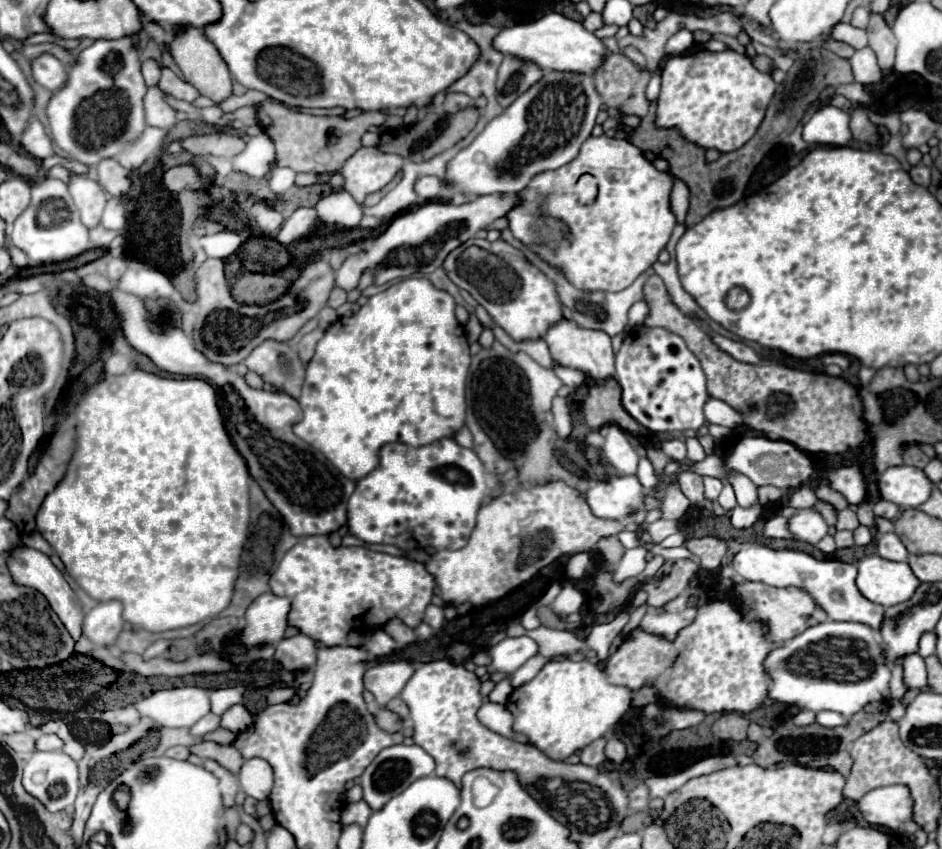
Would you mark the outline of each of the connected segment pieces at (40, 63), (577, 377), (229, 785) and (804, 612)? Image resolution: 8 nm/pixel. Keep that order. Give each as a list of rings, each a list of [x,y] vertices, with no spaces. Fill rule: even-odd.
[[[42,55],[32,61],[32,75],[34,79],[46,87],[48,91],[56,93],[66,85],[68,79],[68,69],[62,61],[58,61],[52,55]]]
[[[554,365],[554,371],[556,371],[556,375],[562,379],[562,383],[568,385],[568,387],[572,387],[572,389],[580,387],[580,385],[584,383],[584,379],[586,379],[586,375],[584,375],[582,371],[578,371],[578,369],[570,369],[570,367],[562,367],[562,365]]]
[[[206,759],[206,761],[204,761],[204,767],[206,767],[212,775],[216,775],[216,779],[220,781],[220,791],[222,791],[222,797],[224,797],[224,805],[226,805],[226,807],[232,807],[232,805],[234,805],[234,797],[236,797],[236,793],[238,793],[238,789],[240,789],[238,777],[236,777],[234,773],[228,773],[228,769],[224,769],[222,765],[218,765],[218,763],[212,761],[212,759]]]
[[[740,581],[736,585],[730,587],[730,591],[740,599],[742,611],[744,613],[754,613],[754,619],[762,619],[770,625],[770,633],[768,639],[776,641],[776,643],[784,643],[796,635],[800,635],[802,631],[824,623],[828,619],[828,615],[824,613],[824,609],[820,605],[814,603],[814,599],[810,597],[808,591],[800,589],[800,587],[770,587],[764,583],[752,583],[752,581]]]

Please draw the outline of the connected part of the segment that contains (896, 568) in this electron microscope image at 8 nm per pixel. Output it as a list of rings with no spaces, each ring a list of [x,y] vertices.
[[[870,555],[858,561],[858,589],[866,599],[892,607],[908,601],[920,585],[908,563],[888,561],[880,555]]]

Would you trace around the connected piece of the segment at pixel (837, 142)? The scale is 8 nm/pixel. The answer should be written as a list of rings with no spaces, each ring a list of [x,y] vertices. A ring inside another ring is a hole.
[[[826,105],[812,113],[812,117],[804,123],[802,139],[810,145],[828,145],[828,147],[842,147],[852,139],[850,133],[850,113]]]

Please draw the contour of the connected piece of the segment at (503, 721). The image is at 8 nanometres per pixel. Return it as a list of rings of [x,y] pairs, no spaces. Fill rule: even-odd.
[[[486,701],[480,711],[478,711],[478,719],[492,731],[508,737],[508,739],[516,739],[520,743],[528,743],[528,739],[520,733],[514,733],[512,729],[512,713],[508,713],[508,709],[504,705],[498,703],[490,703]]]

